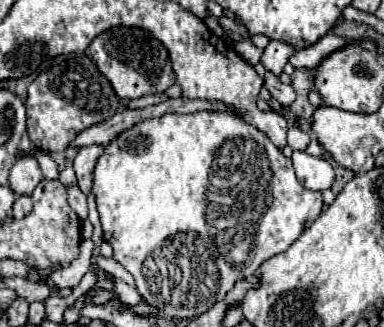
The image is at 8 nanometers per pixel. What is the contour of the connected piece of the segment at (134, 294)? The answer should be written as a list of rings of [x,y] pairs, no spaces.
[[[110,277],[112,279],[112,285],[114,285],[114,291],[118,293],[118,297],[120,297],[120,301],[122,303],[128,303],[128,305],[134,305],[134,303],[140,303],[142,301],[142,297],[138,295],[138,291],[134,289],[134,287],[128,287],[124,281],[120,281],[120,279],[114,279],[114,277]]]

